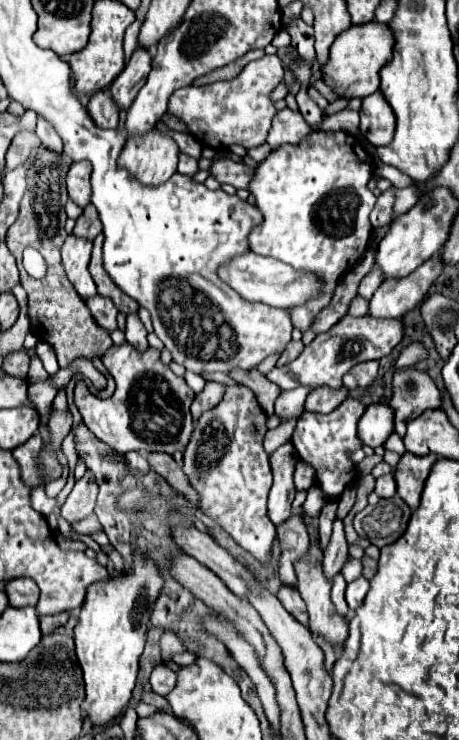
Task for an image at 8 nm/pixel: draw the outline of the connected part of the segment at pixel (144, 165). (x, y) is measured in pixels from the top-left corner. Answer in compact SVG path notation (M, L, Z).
M153 128L145 136L129 138L119 154L119 166L143 186L161 186L177 172L179 146Z

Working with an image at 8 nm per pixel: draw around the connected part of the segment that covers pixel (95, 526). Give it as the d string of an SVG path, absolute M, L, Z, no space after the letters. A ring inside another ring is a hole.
M89 516L89 518L85 518L85 520L81 520L72 525L75 532L85 534L85 536L95 534L95 532L101 532L99 526L101 526L101 524L99 524L99 520L97 520L95 516Z

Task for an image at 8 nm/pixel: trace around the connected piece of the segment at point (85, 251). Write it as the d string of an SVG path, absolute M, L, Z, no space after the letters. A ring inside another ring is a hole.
M69 236L61 248L61 256L63 256L63 268L67 272L67 278L75 286L77 294L83 300L95 296L97 294L95 282L87 270L91 260L91 242Z

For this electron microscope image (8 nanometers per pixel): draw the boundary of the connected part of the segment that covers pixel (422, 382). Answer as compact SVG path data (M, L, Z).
M403 370L393 376L393 396L389 406L395 412L395 432L403 438L407 422L429 408L441 406L441 394L433 380L419 370Z

